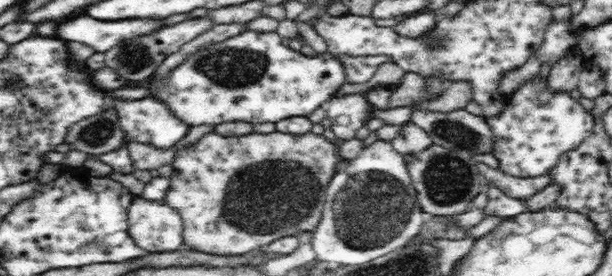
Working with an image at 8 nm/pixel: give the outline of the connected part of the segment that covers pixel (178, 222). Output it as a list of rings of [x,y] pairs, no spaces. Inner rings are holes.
[[[136,197],[127,214],[130,238],[138,247],[150,254],[182,247],[182,219],[172,207]]]

